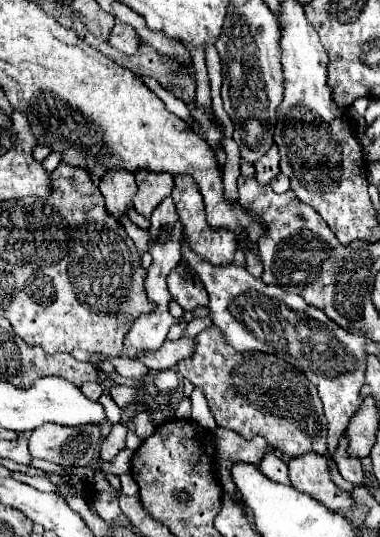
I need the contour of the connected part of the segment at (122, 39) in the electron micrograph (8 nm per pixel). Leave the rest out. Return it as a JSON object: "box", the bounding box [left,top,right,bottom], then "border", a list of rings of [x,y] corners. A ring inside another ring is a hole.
{"box":[109,24,139,54],"border":[[[115,24],[111,34],[109,34],[109,46],[117,48],[123,54],[135,54],[139,48],[139,36],[133,32],[133,28],[129,24]]]}

